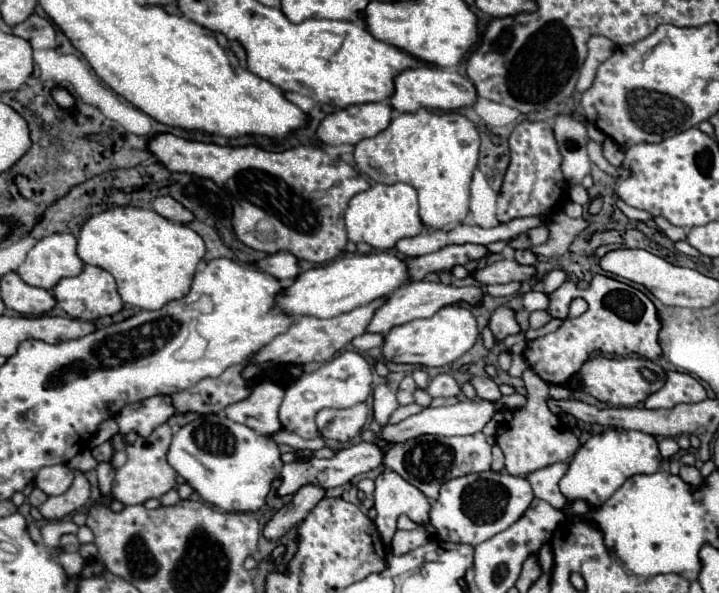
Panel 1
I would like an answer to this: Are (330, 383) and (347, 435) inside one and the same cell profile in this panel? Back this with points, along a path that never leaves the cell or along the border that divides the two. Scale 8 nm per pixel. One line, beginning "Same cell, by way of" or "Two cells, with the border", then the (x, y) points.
Two cells, with the border (320, 436), (315, 421), (319, 411), (326, 408), (346, 409), (359, 403), (368, 402)

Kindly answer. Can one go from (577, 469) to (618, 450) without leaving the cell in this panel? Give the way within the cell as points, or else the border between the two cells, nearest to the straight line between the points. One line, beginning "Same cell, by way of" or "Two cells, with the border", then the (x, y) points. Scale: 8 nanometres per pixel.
Same cell, by way of (594, 454)

